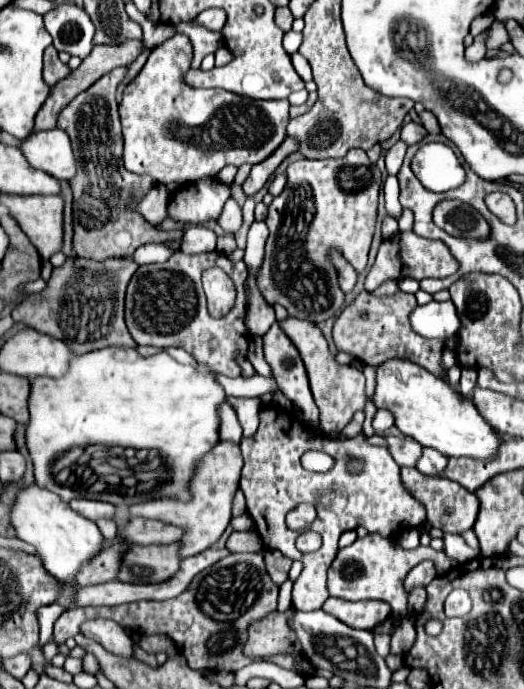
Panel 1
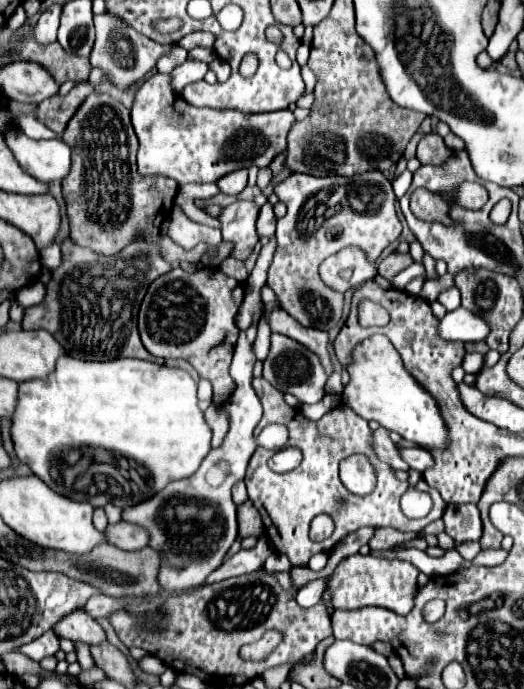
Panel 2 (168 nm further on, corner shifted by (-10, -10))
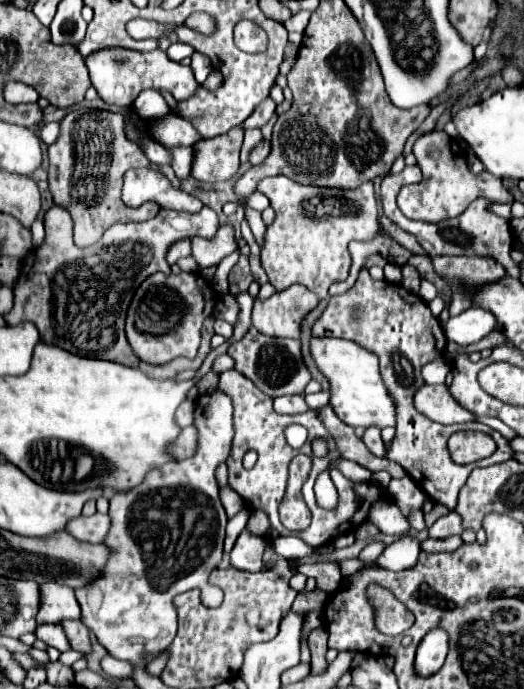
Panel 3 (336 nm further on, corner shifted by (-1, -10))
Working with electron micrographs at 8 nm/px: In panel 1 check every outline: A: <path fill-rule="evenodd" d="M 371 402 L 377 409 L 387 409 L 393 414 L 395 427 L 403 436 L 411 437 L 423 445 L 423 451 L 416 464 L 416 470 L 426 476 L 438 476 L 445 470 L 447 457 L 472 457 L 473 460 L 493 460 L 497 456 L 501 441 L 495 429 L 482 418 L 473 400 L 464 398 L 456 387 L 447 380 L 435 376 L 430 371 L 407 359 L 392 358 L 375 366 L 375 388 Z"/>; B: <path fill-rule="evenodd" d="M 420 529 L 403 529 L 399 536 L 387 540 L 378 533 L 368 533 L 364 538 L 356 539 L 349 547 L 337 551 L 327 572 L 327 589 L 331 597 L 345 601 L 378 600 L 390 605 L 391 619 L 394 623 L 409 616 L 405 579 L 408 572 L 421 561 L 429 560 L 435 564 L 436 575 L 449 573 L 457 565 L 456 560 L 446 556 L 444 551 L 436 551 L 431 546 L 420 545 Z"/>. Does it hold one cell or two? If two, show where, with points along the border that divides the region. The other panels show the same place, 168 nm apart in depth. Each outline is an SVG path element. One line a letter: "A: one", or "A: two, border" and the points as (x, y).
A: two, border (423, 447), (435, 448), (446, 458)
B: two, border (397, 538), (397, 541), (403, 548), (414, 548), (419, 545)

